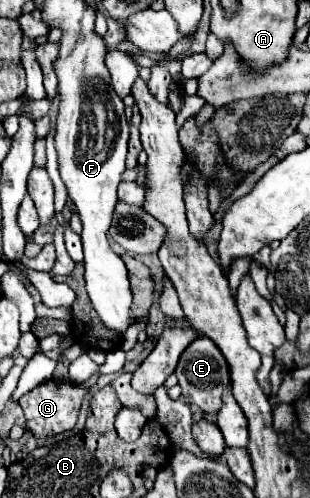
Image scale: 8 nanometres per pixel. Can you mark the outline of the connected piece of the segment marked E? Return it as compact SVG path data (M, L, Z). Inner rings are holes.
M204 335L196 337L186 351L182 353L178 367L176 367L176 377L178 377L178 385L182 389L182 395L186 397L188 403L198 405L204 413L218 413L220 403L222 403L222 389L230 387L230 375L228 375L228 365L226 359L222 357L222 353L218 351L218 347Z

